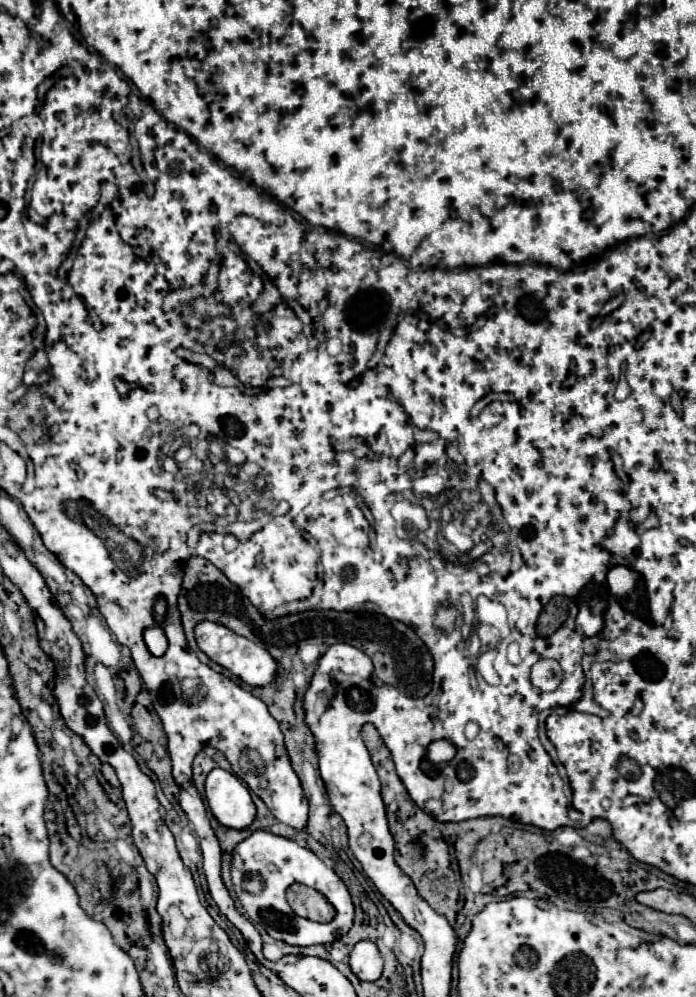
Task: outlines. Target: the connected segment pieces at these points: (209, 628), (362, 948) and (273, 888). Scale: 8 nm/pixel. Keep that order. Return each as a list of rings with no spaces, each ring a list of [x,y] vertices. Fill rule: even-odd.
[[[204,619],[204,621],[198,621],[198,625],[194,627],[194,637],[196,637],[196,643],[198,643],[200,651],[204,651],[220,667],[224,667],[230,673],[234,673],[236,677],[240,677],[244,683],[248,683],[248,685],[268,685],[274,679],[276,661],[270,657],[270,653],[266,649],[258,647],[254,641],[236,635],[228,627]]]
[[[358,941],[350,953],[350,969],[360,981],[376,981],[382,975],[382,955],[372,941]]]
[[[264,829],[254,831],[250,837],[246,837],[234,847],[230,871],[232,871],[236,897],[242,903],[248,919],[254,925],[262,925],[272,939],[284,941],[288,945],[308,947],[308,945],[332,943],[352,927],[354,905],[346,885],[310,849],[300,847],[292,839],[278,837]],[[292,883],[302,883],[306,887],[312,887],[330,901],[330,905],[336,909],[336,929],[320,929],[320,923],[312,923],[294,915],[290,905],[286,903],[286,889]],[[314,925],[318,925],[318,929]]]

